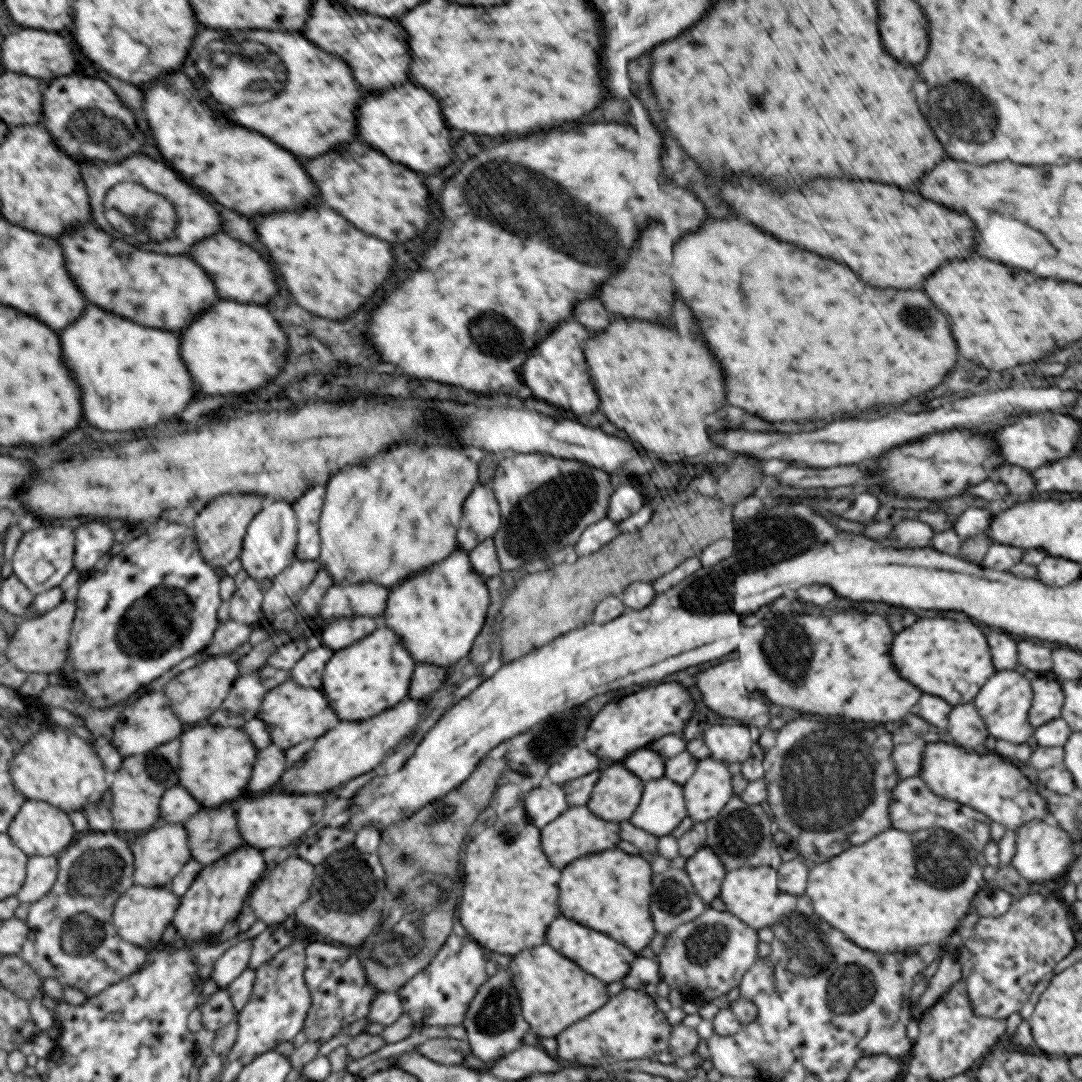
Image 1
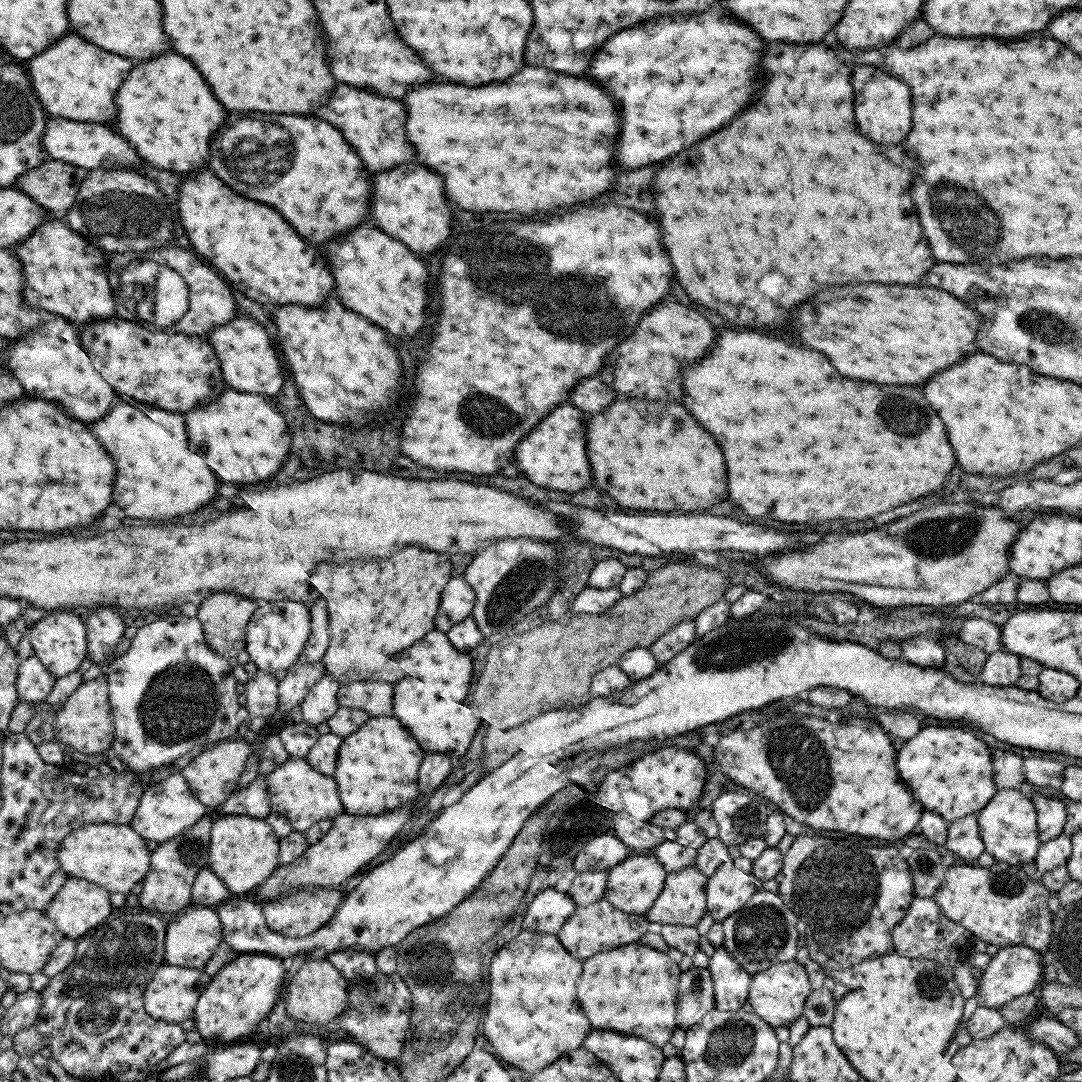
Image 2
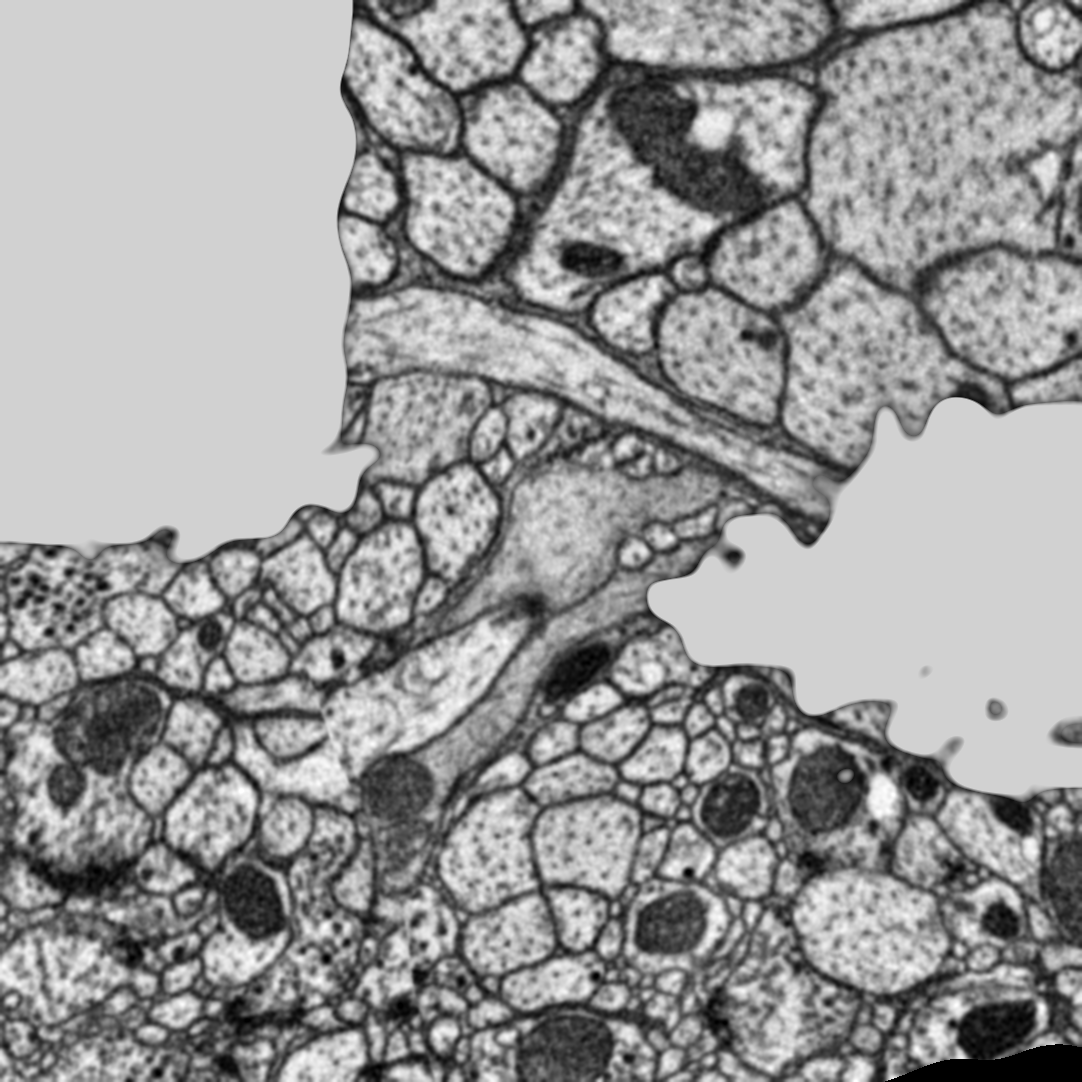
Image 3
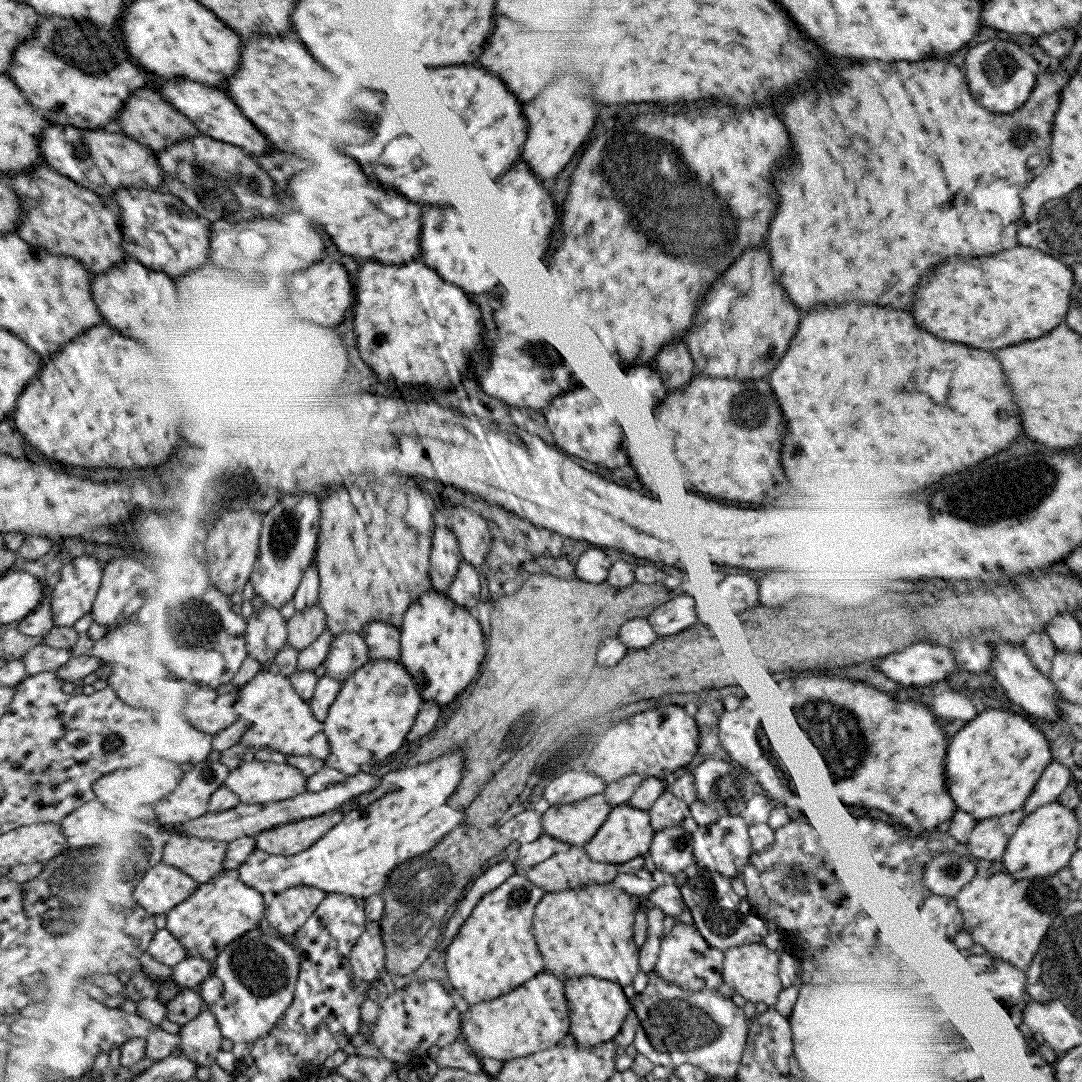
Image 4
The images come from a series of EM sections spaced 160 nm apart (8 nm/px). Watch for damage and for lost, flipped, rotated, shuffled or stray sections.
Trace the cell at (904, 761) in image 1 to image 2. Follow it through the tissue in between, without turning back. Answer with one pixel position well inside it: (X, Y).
(927, 873)

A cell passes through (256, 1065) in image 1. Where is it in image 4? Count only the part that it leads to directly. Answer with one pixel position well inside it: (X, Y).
(172, 1069)

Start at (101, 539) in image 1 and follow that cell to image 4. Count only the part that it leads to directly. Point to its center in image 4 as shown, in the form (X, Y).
(126, 587)

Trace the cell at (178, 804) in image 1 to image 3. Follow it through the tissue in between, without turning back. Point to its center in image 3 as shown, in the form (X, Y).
(219, 678)

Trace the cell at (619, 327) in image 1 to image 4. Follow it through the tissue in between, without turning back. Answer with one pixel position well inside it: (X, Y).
(726, 442)

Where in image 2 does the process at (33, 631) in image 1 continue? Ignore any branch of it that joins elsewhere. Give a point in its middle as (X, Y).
(86, 723)

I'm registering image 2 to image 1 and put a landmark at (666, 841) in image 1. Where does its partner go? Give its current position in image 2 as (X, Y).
(689, 930)

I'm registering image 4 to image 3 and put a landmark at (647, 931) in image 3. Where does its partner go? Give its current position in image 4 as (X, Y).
(654, 1018)

